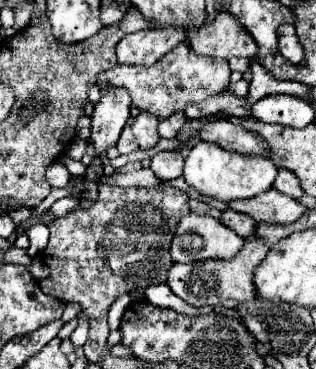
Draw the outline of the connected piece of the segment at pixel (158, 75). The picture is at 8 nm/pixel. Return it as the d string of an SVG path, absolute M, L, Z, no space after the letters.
M182 42L172 52L162 56L160 64L152 64L148 68L114 66L114 70L102 72L98 76L98 86L102 84L120 84L128 90L132 106L152 112L158 118L168 118L170 114L184 110L186 104L202 102L204 98L226 90L230 84L230 66L224 58L198 56L196 52L192 52L188 42Z

